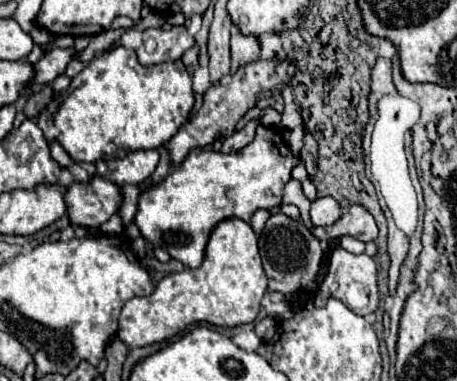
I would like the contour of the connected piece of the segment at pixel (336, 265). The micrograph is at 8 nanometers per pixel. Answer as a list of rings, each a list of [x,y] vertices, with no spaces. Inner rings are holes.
[[[337,247],[329,257],[329,271],[319,285],[319,291],[315,295],[315,305],[323,307],[329,297],[335,297],[343,301],[351,311],[359,315],[369,315],[379,305],[379,291],[377,291],[377,265],[369,255],[353,255],[341,247]]]

